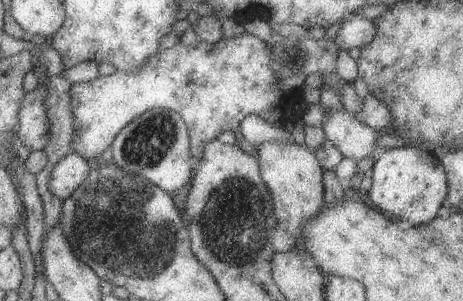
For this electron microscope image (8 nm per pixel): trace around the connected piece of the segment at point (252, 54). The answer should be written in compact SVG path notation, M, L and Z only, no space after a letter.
M248 30L236 38L224 37L216 44L200 41L198 46L188 46L177 43L171 48L161 50L156 56L148 58L140 74L115 71L112 75L100 75L90 81L73 83L70 86L70 108L74 116L71 150L86 160L90 158L101 160L104 151L110 147L124 126L147 110L162 108L176 111L184 118L188 127L191 153L195 161L202 156L204 146L209 141L216 140L225 130L233 130L235 144L256 157L258 147L250 145L242 136L241 120L249 114L257 114L271 125L279 124L283 115L282 98L286 93L278 90L279 78L268 66L270 54L272 54L272 44L265 43Z

